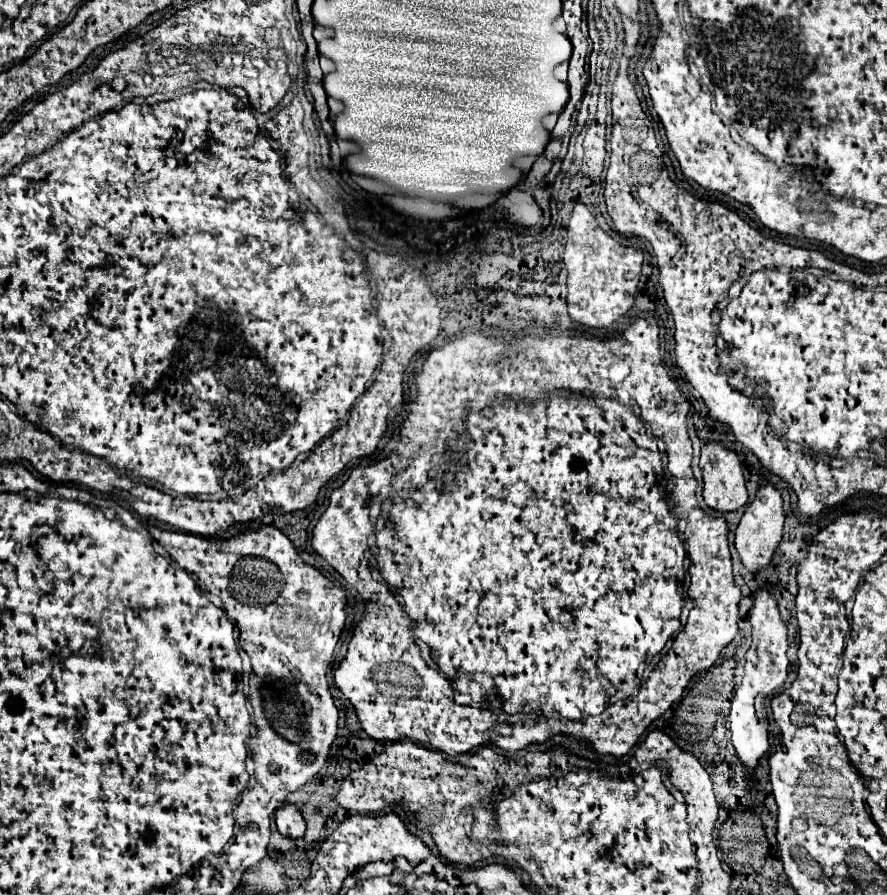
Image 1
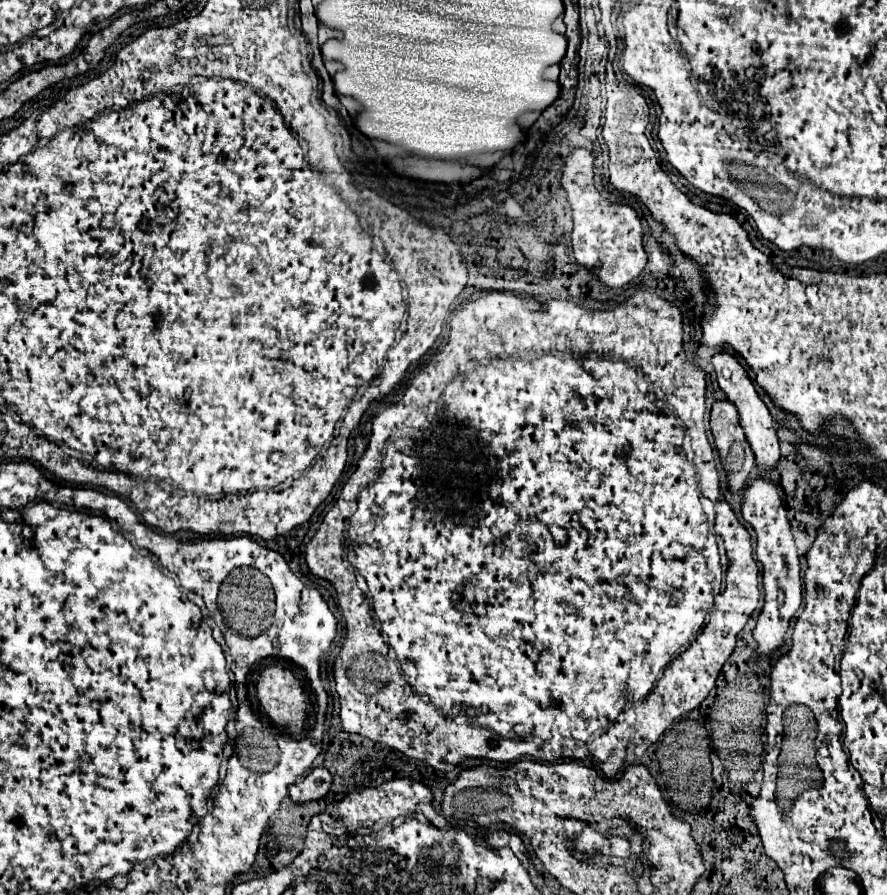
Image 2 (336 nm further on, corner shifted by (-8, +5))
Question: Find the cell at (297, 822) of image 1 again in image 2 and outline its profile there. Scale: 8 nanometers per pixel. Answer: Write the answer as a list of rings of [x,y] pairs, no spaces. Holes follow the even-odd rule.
[[[314,768],[306,778],[290,786],[290,800],[294,804],[306,804],[312,800],[320,800],[330,790],[332,776],[326,768]]]

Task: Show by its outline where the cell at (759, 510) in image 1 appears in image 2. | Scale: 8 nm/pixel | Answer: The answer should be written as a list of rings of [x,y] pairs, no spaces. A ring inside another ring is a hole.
[[[718,354],[712,358],[716,376],[718,376],[718,384],[724,390],[724,394],[728,396],[728,400],[738,408],[740,412],[740,424],[746,432],[746,440],[756,456],[756,466],[758,470],[774,470],[776,464],[780,462],[780,446],[778,446],[778,436],[776,436],[776,428],[774,428],[774,420],[766,408],[766,404],[762,402],[760,394],[756,392],[752,380],[748,378],[748,372],[742,368],[742,364],[732,356],[732,354]]]

